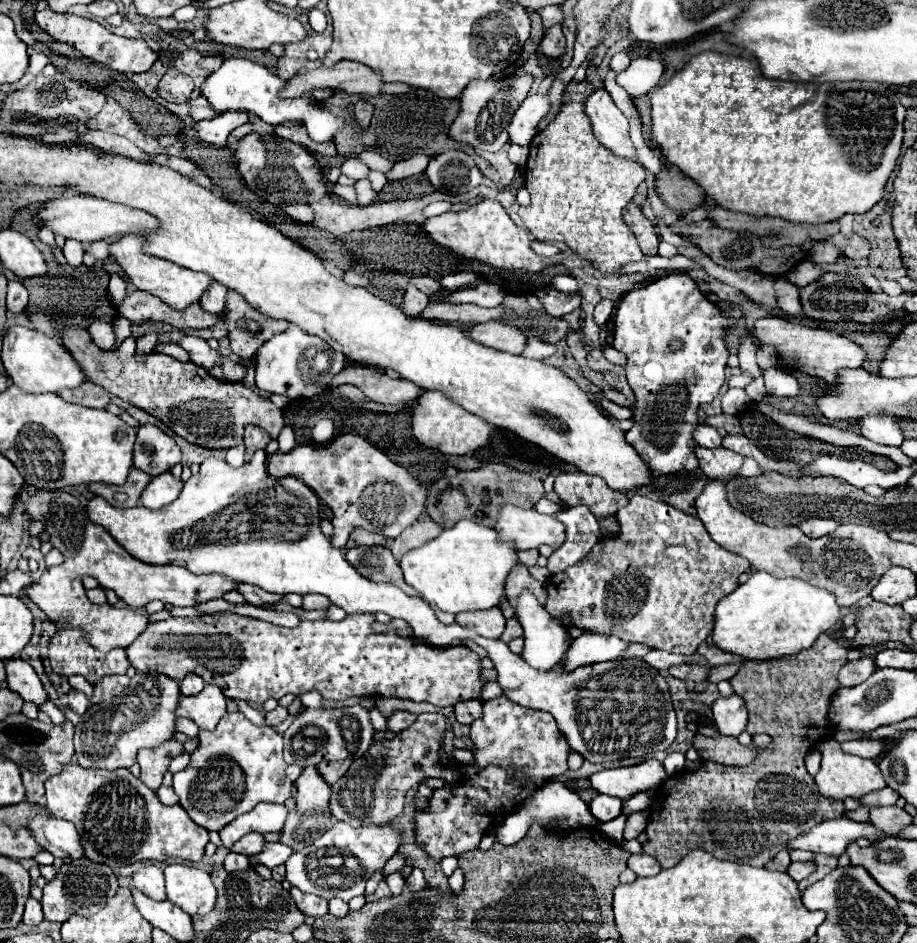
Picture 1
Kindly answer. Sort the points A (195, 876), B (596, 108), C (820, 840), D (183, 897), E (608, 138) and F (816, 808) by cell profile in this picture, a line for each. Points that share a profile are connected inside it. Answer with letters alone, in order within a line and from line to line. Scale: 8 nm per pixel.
A D
B E
C
F

